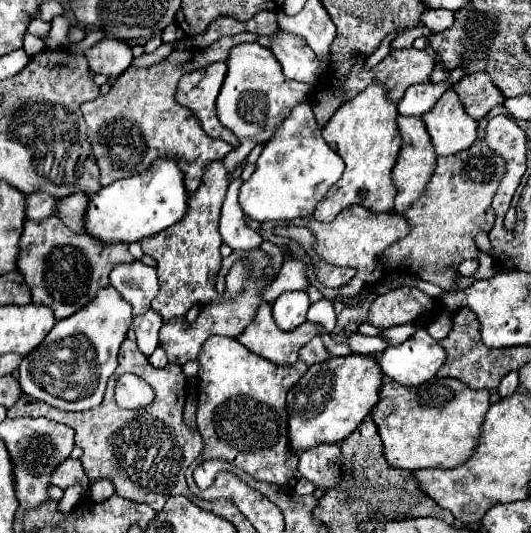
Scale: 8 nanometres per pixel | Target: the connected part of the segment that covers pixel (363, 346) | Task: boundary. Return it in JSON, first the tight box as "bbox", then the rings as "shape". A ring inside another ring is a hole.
{"bbox":[347,334,389,356],"shape":[[[353,334],[347,340],[347,346],[355,352],[355,354],[363,354],[363,356],[379,356],[381,352],[385,352],[389,348],[389,340],[383,336],[363,336],[363,334]]]}

